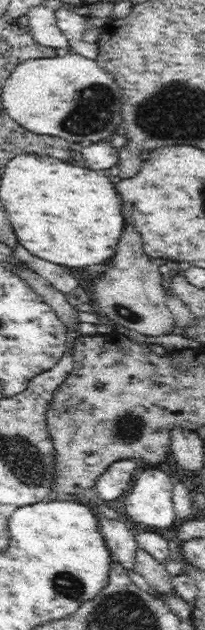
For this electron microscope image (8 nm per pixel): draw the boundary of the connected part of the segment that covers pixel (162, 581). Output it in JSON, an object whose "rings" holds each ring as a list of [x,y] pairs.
{"rings":[[[143,549],[137,550],[134,571],[144,577],[147,585],[159,594],[172,594],[172,575],[166,570],[165,564],[156,561]]]}

